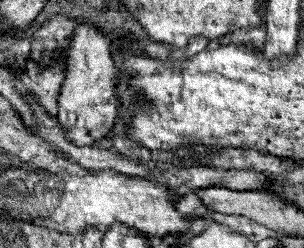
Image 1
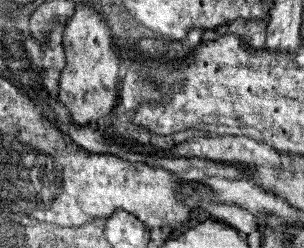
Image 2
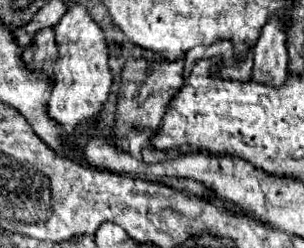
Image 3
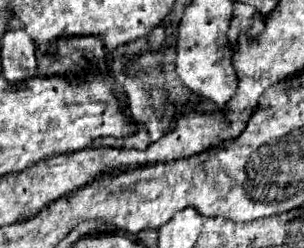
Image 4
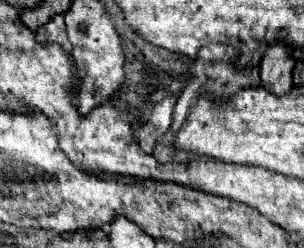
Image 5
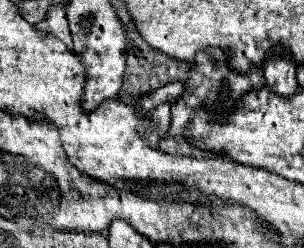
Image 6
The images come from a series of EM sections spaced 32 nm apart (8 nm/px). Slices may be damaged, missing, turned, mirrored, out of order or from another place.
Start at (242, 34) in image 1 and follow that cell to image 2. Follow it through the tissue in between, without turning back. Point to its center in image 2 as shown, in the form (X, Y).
(254, 31)

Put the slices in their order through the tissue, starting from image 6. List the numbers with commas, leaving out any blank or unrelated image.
6, 5, 4, 3, 2, 1

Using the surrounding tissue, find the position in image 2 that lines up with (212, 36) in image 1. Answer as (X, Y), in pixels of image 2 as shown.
(209, 24)

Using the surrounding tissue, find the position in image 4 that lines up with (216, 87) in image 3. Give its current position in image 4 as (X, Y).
(71, 76)

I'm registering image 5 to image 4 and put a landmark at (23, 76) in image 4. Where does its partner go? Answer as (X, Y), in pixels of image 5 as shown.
(272, 85)

